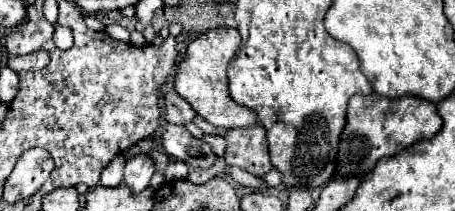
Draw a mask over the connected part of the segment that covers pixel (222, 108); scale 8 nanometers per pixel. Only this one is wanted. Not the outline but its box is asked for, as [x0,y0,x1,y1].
[174,28,256,128]

